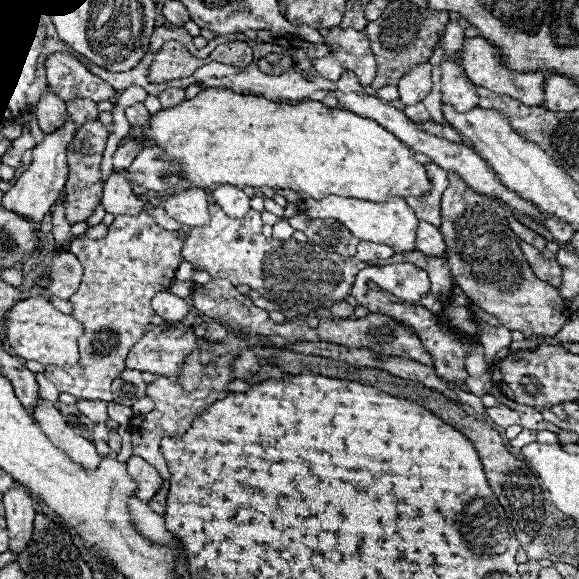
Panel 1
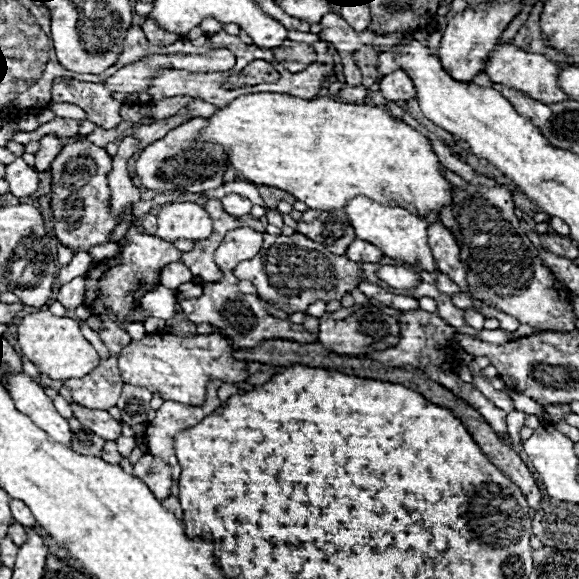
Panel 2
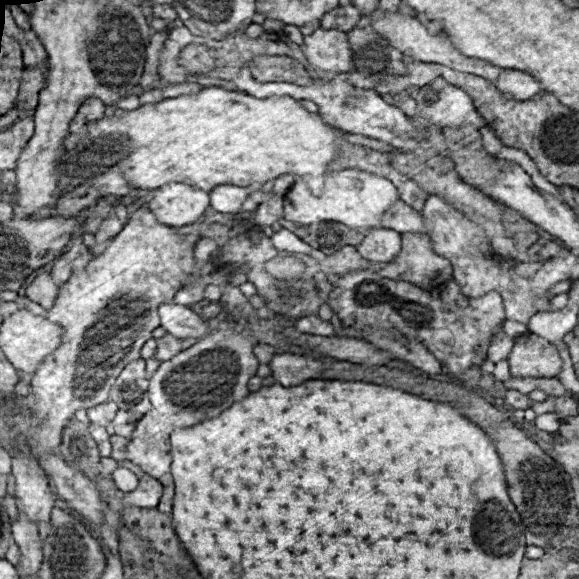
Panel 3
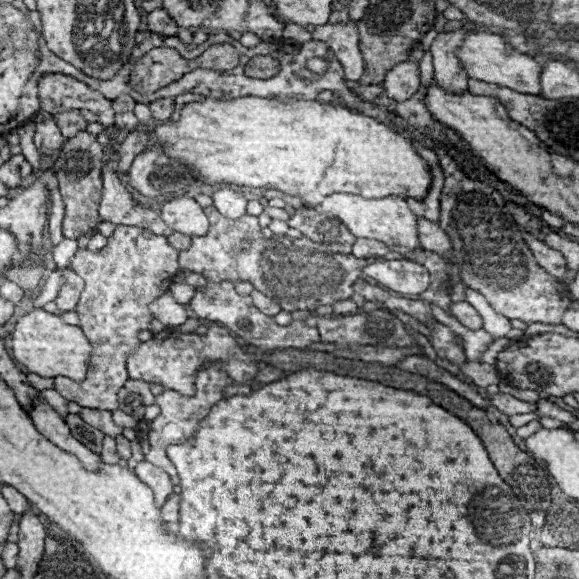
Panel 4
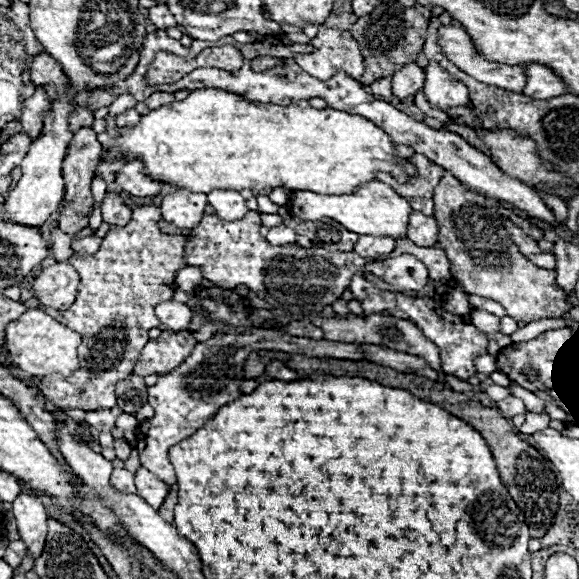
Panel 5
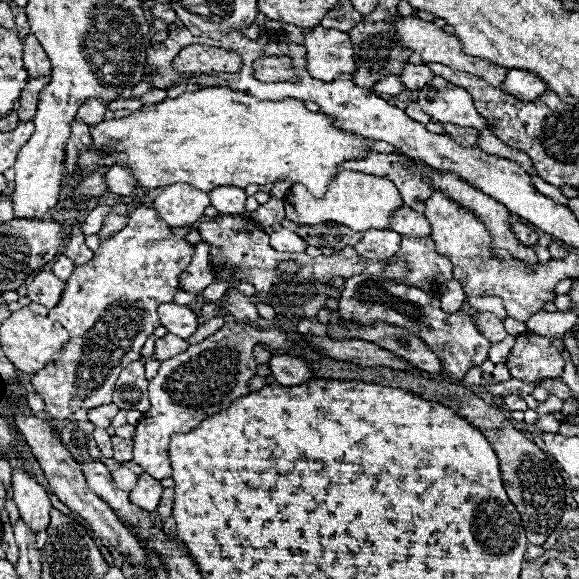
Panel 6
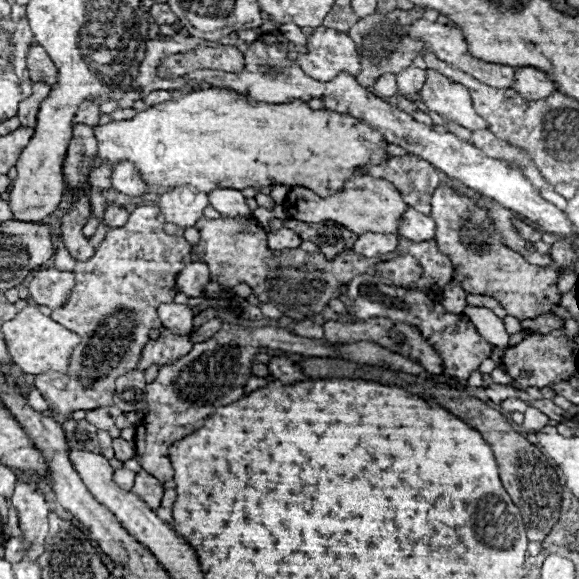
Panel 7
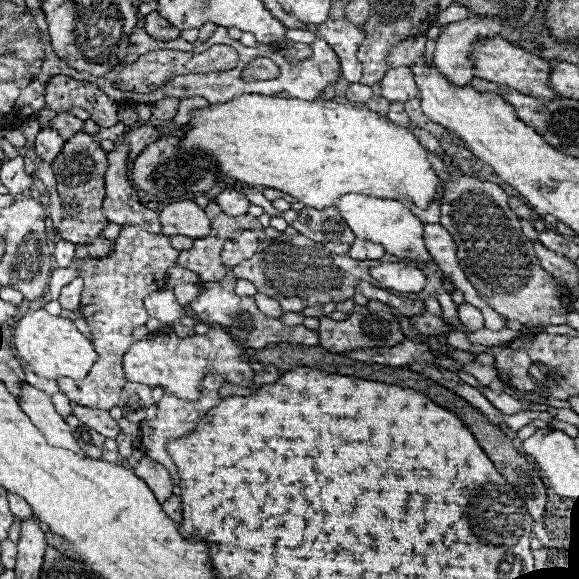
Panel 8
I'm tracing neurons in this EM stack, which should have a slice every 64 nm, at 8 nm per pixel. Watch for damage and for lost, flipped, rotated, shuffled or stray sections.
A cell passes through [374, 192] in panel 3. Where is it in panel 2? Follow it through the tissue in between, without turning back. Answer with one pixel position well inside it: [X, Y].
[400, 235]

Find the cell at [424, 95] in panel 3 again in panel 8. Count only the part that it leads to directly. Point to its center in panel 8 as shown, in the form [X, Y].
[453, 57]

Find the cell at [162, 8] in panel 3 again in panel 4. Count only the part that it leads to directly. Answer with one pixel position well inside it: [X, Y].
[159, 22]

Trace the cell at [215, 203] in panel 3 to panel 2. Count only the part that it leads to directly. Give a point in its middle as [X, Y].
[234, 204]

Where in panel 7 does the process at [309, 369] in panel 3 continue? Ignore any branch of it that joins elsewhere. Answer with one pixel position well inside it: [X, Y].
[283, 369]

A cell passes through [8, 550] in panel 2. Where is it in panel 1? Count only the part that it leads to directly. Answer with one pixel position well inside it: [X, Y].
[0, 542]

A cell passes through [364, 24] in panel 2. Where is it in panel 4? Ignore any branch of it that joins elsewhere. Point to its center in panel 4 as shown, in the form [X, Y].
[359, 7]

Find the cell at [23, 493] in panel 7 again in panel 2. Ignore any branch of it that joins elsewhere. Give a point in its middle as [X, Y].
[30, 563]

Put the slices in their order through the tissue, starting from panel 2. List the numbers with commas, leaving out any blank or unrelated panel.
2, 8, 4, 1, 5, 7, 6, 3

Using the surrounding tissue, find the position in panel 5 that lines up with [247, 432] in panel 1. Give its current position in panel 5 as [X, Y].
[254, 434]

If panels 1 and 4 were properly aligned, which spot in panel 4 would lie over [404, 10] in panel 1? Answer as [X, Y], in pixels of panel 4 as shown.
[390, 5]

